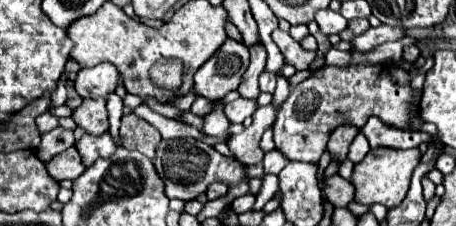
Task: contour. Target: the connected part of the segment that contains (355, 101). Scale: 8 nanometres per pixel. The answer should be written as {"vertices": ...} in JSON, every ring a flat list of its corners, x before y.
{"vertices":[[325,65,309,79,293,87,285,103,279,107,277,119,273,123,275,149,279,149,289,161,317,163,327,149,329,135,337,127,353,125,361,129,373,115,393,129,419,131,423,119,411,113,413,99,413,87,409,83,395,83,389,65]]}

